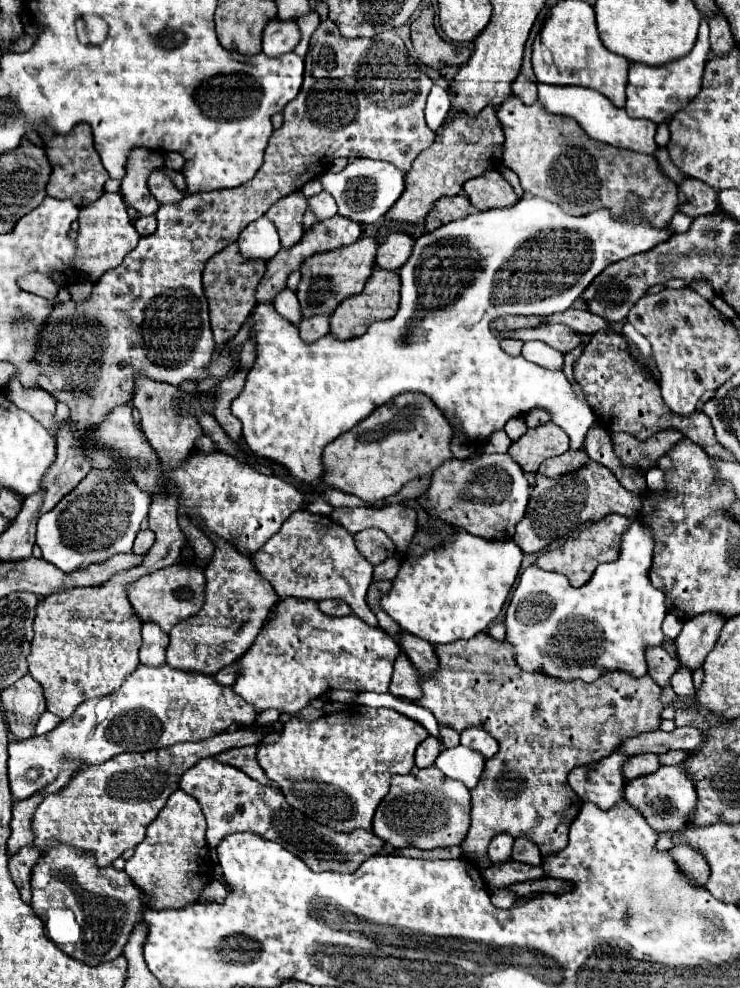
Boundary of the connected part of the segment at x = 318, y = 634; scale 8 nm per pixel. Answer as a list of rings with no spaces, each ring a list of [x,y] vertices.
[[[286,597],[278,601],[274,609],[274,617],[268,619],[258,633],[252,647],[240,657],[240,671],[236,673],[236,681],[232,685],[234,693],[238,693],[246,703],[256,707],[256,713],[266,709],[276,709],[280,713],[298,715],[310,701],[332,689],[346,689],[354,693],[374,691],[388,693],[392,679],[394,661],[400,654],[398,644],[380,627],[366,625],[360,617],[330,617],[318,609],[314,601],[302,601],[296,597]]]

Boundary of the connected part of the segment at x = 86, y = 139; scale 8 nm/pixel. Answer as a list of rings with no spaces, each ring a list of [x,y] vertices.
[[[76,125],[66,135],[56,133],[44,133],[42,135],[46,143],[46,155],[52,161],[52,177],[46,185],[46,193],[54,199],[70,199],[78,207],[86,207],[94,201],[98,201],[104,193],[104,183],[108,181],[108,171],[102,167],[100,157],[92,143],[92,131],[88,125]]]

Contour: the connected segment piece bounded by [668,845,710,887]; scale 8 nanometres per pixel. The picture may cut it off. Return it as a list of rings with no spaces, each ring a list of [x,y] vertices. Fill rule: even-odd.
[[[678,845],[672,847],[670,857],[676,861],[680,873],[696,887],[706,887],[708,877],[710,877],[710,867],[706,859],[698,851],[690,851],[688,845]]]

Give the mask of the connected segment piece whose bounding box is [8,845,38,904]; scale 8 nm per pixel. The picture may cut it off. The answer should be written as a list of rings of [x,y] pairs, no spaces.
[[[34,845],[22,847],[18,853],[10,857],[10,863],[8,863],[10,877],[18,887],[21,899],[27,904],[31,903],[30,875],[36,863],[38,863],[38,849],[34,849]]]

